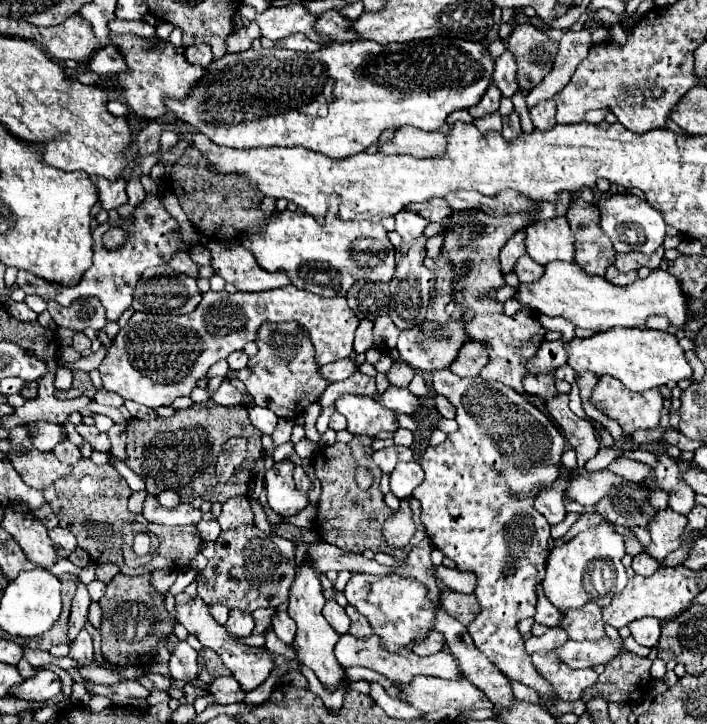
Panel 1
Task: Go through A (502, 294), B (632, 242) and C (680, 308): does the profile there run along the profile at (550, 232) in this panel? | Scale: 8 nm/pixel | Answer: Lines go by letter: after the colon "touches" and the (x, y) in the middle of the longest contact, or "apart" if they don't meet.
A: apart
B: apart
C: touches (559, 260)

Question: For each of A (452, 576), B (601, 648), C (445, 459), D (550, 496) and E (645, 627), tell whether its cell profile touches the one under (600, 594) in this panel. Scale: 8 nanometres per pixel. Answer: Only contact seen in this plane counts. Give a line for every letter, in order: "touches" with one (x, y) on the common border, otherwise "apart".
A: apart
B: apart
C: touches (545, 567)
D: apart
E: apart

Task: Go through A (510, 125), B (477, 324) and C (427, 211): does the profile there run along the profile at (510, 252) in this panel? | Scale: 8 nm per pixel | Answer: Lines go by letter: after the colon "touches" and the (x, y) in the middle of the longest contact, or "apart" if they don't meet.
A: apart
B: touches (502, 248)
C: apart

